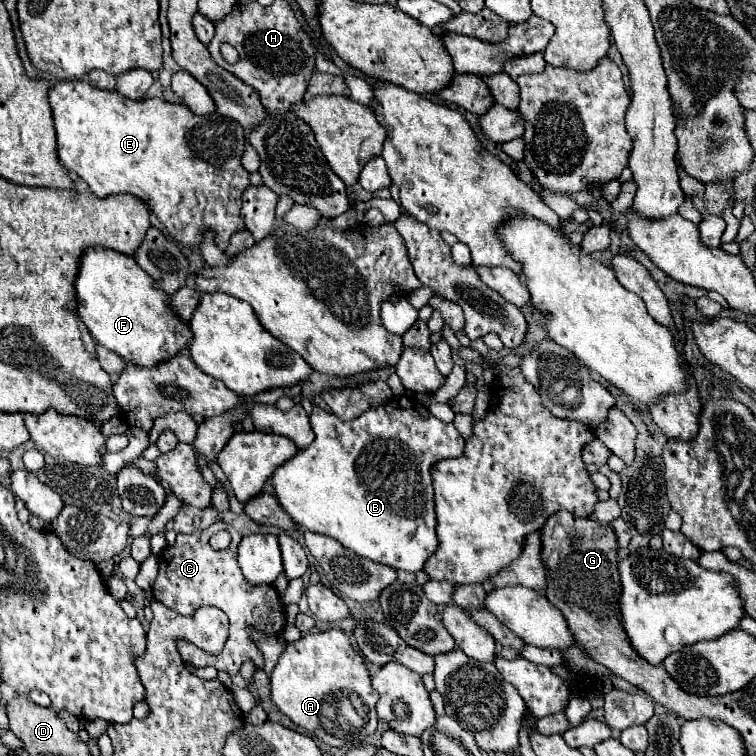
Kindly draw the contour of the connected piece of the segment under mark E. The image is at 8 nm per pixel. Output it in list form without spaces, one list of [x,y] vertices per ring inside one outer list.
[[[62,80],[50,88],[50,106],[54,114],[54,128],[58,134],[58,156],[62,166],[74,170],[88,188],[104,198],[110,194],[132,194],[148,206],[148,210],[164,224],[170,238],[200,250],[204,234],[214,232],[216,246],[224,252],[232,234],[246,230],[240,218],[240,198],[248,188],[248,172],[244,176],[242,154],[246,134],[244,128],[226,116],[206,114],[196,116],[186,104],[170,104],[160,98],[146,98],[140,102],[120,96],[120,92],[98,90],[84,80]]]

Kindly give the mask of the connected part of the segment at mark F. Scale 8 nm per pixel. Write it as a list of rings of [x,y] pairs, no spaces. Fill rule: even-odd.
[[[100,246],[88,248],[80,260],[76,292],[78,292],[78,314],[80,314],[82,322],[88,326],[94,340],[98,344],[106,346],[108,350],[116,352],[130,364],[136,364],[142,368],[158,366],[160,362],[166,362],[166,360],[174,358],[176,354],[180,354],[192,342],[194,334],[190,332],[190,326],[186,322],[182,322],[182,318],[176,312],[172,312],[170,296],[164,290],[154,288],[154,280],[130,256],[116,254],[108,248],[100,248]]]

